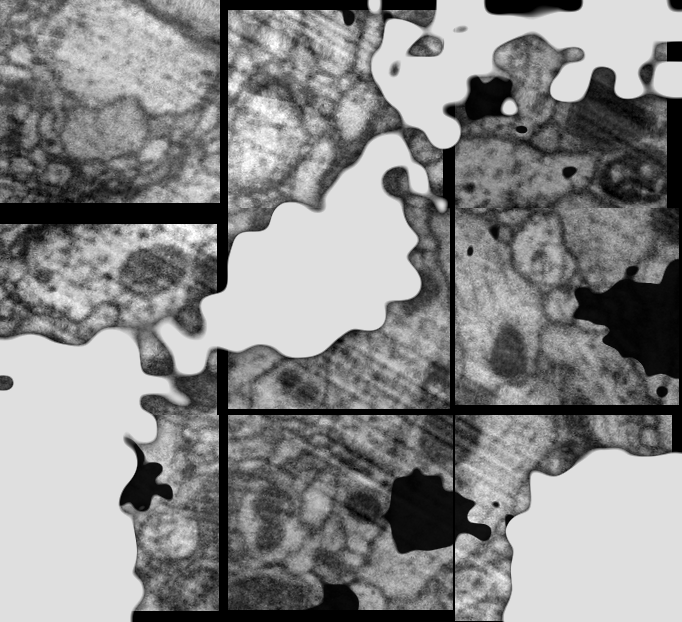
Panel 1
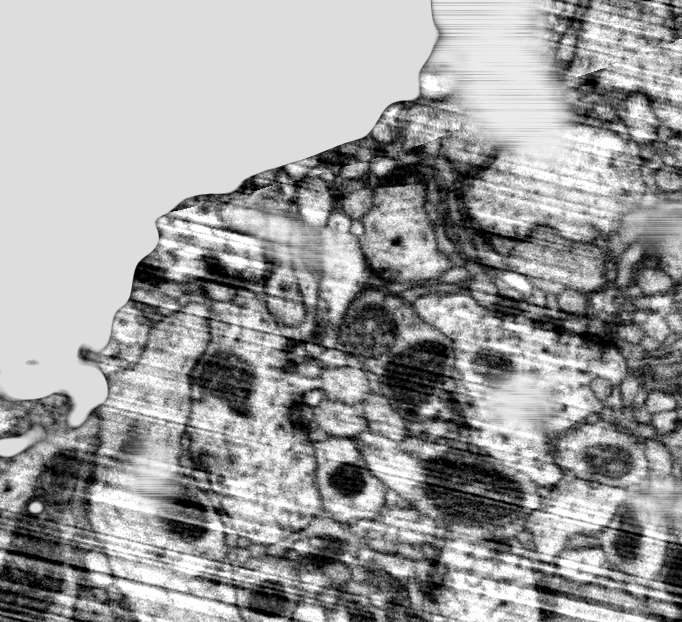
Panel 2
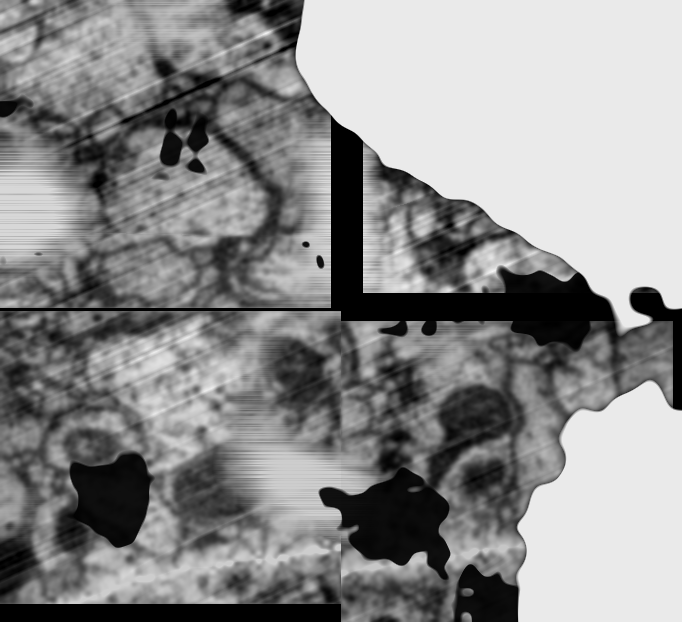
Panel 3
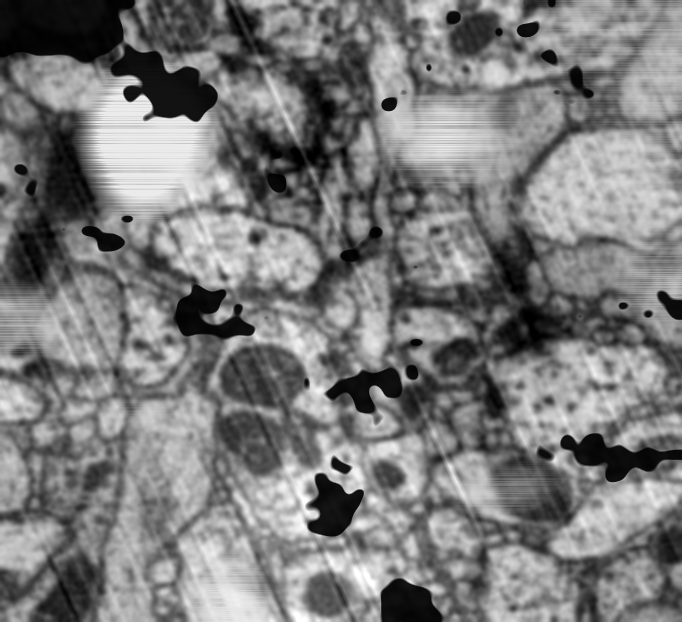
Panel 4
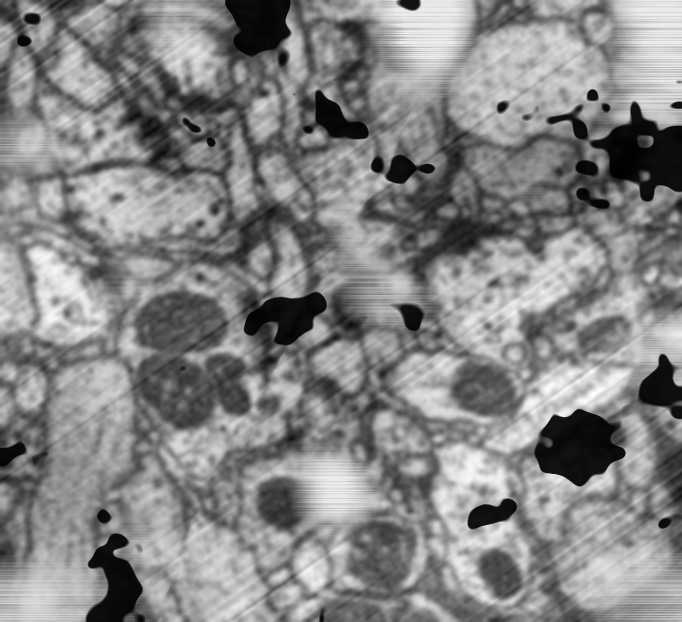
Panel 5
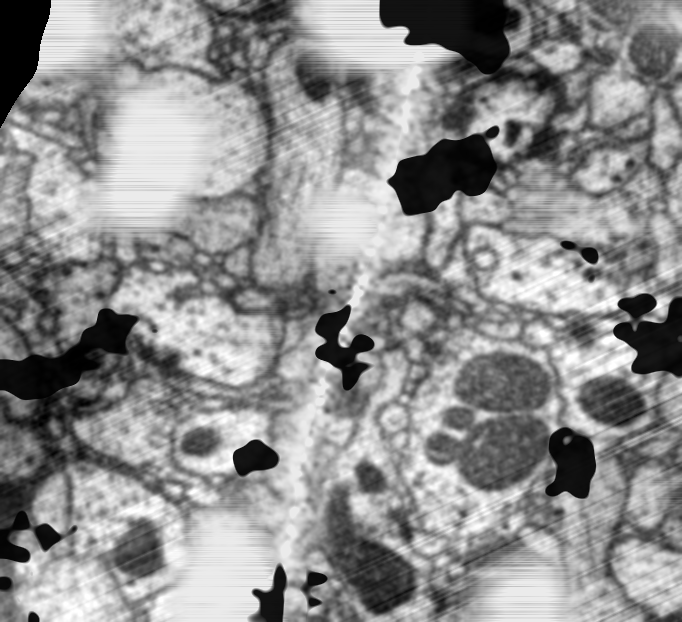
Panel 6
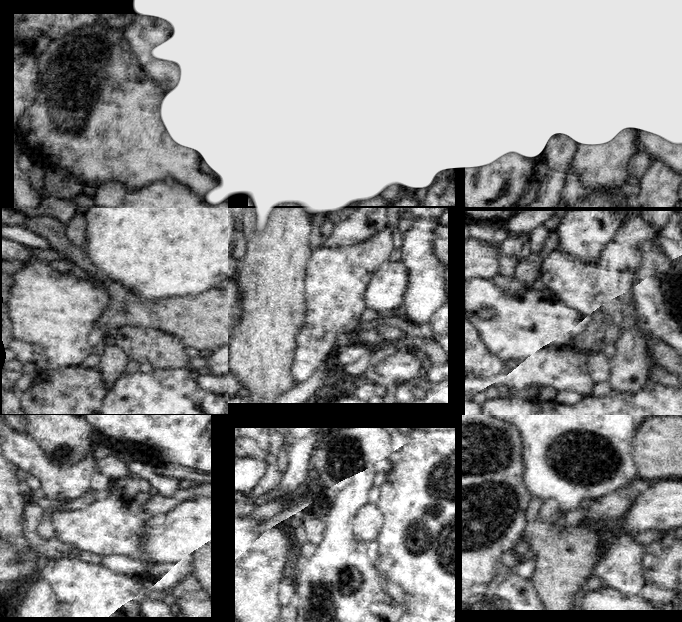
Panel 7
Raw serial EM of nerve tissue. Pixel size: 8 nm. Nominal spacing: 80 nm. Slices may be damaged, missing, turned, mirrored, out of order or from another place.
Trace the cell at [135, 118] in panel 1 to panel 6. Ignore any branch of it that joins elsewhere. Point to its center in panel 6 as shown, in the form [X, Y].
[218, 227]

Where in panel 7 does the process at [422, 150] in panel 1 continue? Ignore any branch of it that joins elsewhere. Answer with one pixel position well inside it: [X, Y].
[474, 259]

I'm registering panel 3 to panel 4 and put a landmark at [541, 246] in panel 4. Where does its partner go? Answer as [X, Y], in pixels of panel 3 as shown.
[202, 257]

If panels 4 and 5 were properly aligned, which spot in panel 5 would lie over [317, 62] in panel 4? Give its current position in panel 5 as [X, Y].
[212, 6]

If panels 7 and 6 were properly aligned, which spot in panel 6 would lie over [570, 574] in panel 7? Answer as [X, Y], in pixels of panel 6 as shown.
[589, 517]

